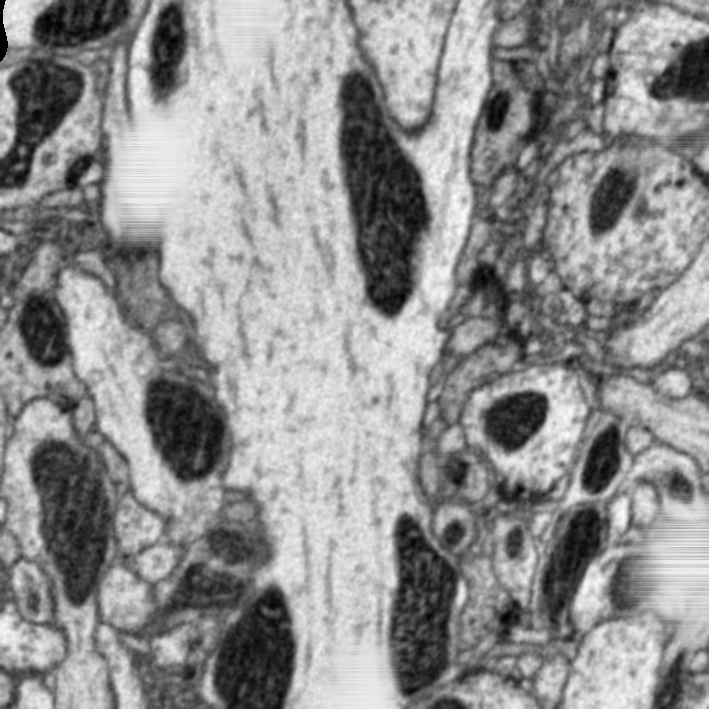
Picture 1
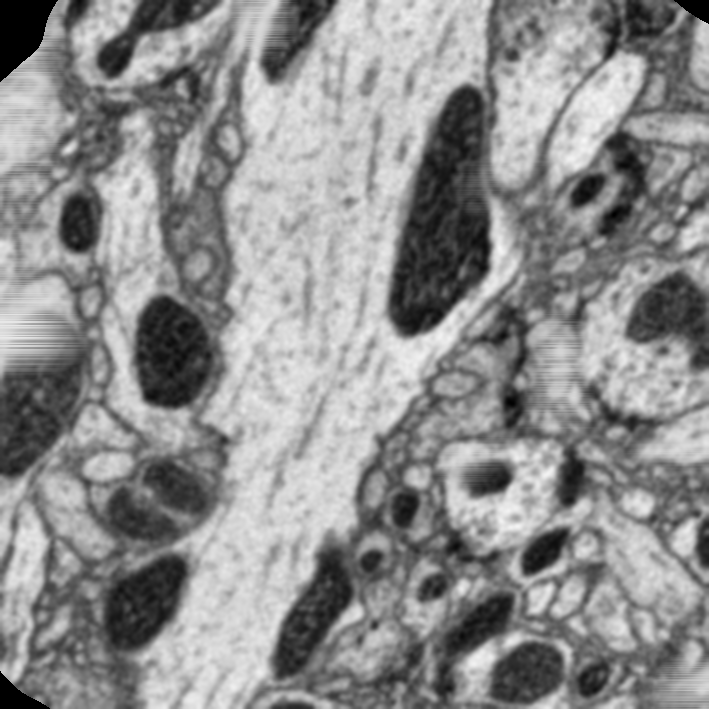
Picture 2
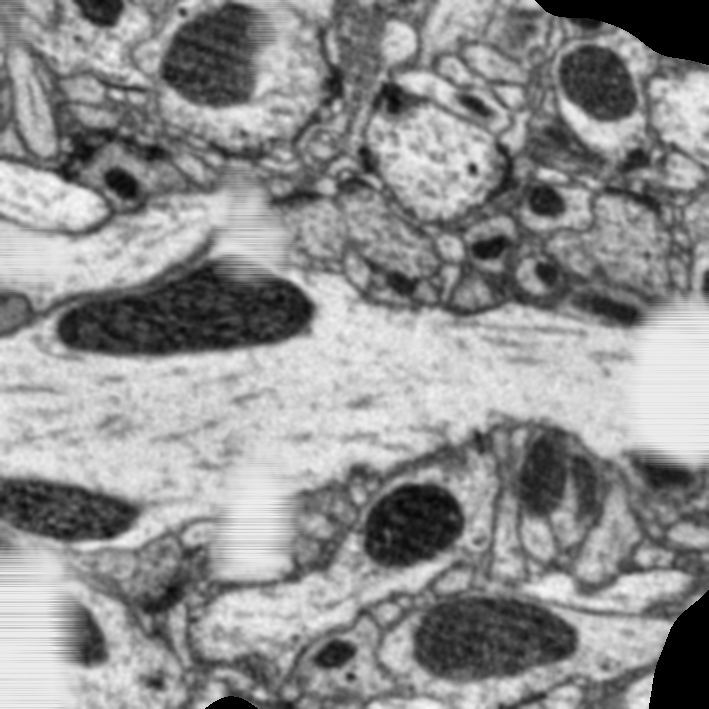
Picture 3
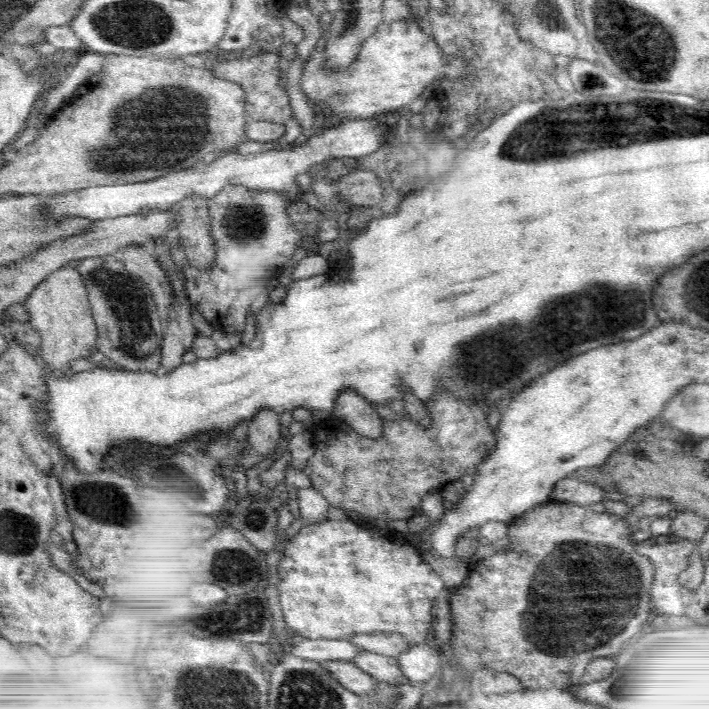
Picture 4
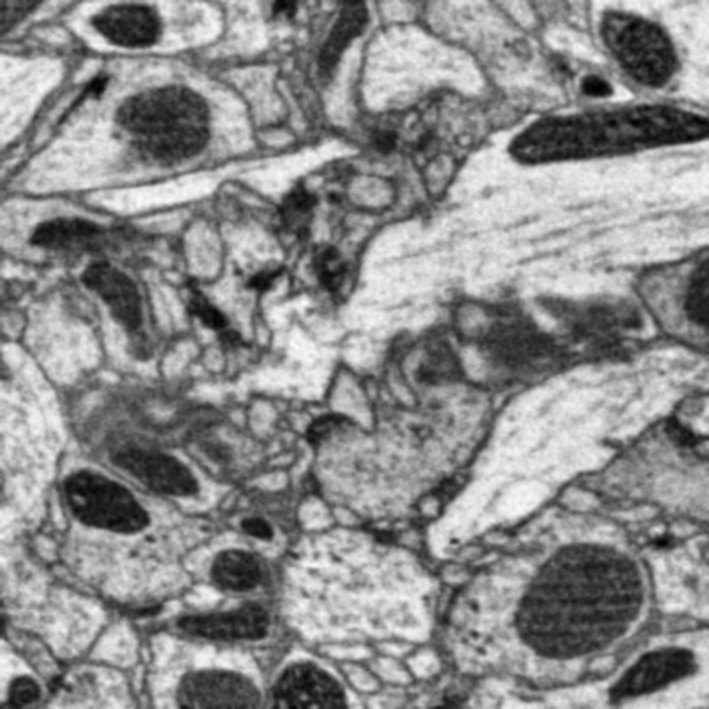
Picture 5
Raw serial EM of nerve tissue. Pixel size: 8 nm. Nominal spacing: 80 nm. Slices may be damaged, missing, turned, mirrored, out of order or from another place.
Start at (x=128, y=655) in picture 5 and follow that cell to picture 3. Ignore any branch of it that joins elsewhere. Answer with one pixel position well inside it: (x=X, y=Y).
(x=676, y=171)

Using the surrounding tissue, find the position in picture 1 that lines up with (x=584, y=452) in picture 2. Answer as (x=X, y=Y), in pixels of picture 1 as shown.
(x=604, y=354)

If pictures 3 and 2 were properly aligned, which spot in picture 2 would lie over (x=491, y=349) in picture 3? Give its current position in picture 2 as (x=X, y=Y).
(x=314, y=485)

